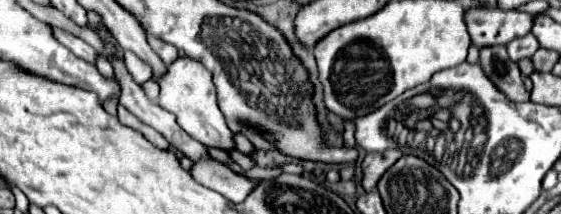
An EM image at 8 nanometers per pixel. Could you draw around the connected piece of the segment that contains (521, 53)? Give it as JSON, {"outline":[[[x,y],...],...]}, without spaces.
{"outline":[[[529,33],[529,35],[525,35],[525,37],[519,37],[519,39],[513,39],[511,43],[507,43],[507,51],[509,51],[509,57],[511,57],[513,61],[531,57],[537,49],[539,49],[539,41],[535,39],[533,33]]]}

